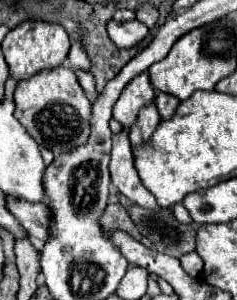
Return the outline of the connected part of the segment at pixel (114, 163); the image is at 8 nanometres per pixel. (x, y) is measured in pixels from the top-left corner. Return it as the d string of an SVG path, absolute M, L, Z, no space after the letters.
M123 128L119 134L113 134L113 152L111 152L111 182L113 186L133 200L139 206L145 208L157 208L155 196L143 188L137 170L133 166L133 154L131 154L131 142L129 142L129 130Z

